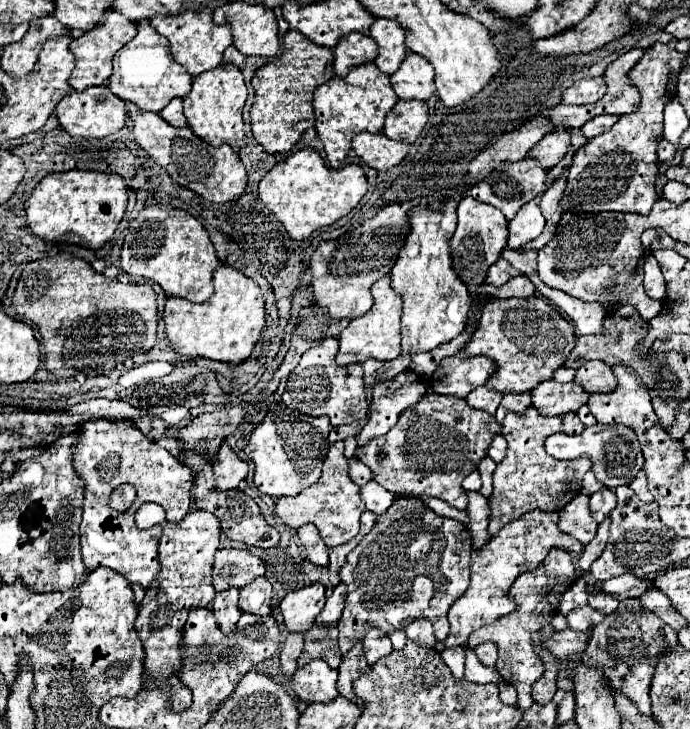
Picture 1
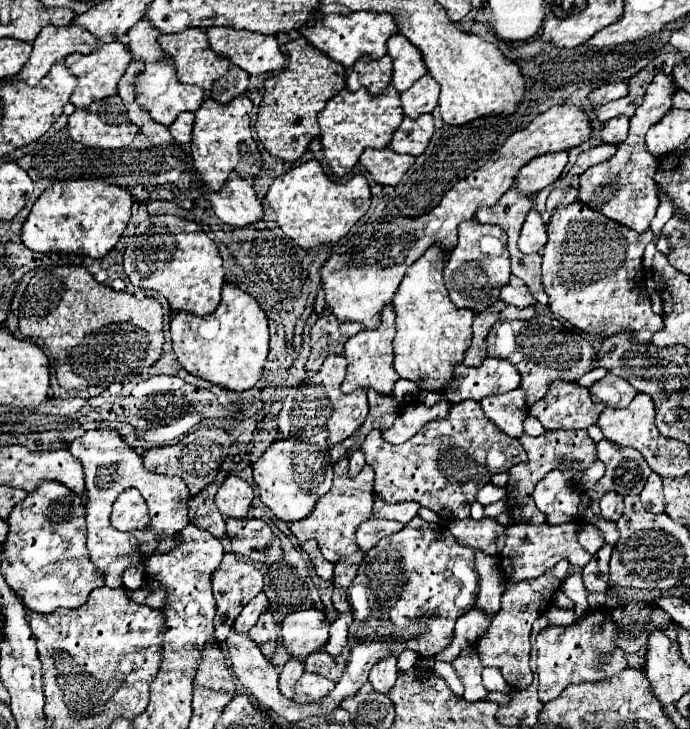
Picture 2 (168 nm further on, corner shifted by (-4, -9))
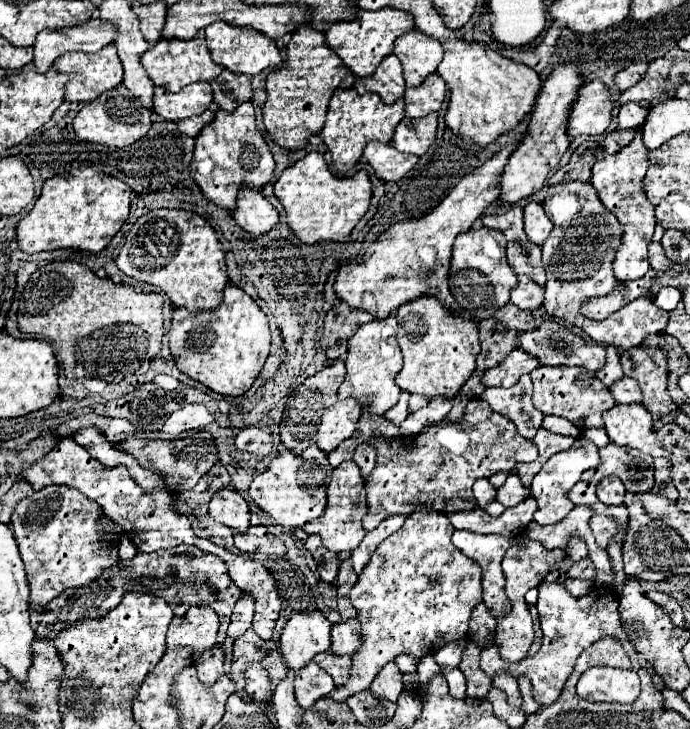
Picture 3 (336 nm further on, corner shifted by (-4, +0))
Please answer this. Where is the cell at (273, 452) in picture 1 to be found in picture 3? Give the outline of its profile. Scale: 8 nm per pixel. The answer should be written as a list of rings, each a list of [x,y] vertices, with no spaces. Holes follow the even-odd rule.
[[[316,444],[308,446],[304,452],[286,450],[272,458],[270,466],[260,472],[248,488],[250,498],[258,504],[258,508],[266,510],[276,524],[294,530],[302,528],[302,524],[318,518],[326,508],[326,488],[330,484],[332,466],[328,462],[328,454],[322,452]]]

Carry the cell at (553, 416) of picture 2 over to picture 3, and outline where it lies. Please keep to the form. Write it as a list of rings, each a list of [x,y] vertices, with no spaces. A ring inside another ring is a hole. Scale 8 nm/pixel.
[[[540,366],[530,372],[534,384],[534,406],[542,414],[554,414],[570,420],[580,430],[590,426],[602,426],[602,412],[612,408],[616,402],[610,396],[608,388],[596,378],[594,372],[586,368],[570,368],[570,366]]]

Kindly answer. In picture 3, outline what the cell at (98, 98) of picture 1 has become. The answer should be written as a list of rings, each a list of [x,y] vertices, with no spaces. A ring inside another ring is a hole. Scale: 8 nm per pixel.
[[[116,86],[106,90],[104,94],[100,94],[94,102],[88,102],[74,118],[74,132],[88,142],[96,142],[96,144],[104,144],[104,146],[130,146],[132,142],[136,142],[138,138],[142,138],[152,124],[152,114],[142,108],[132,96],[130,92],[126,92],[124,86]]]

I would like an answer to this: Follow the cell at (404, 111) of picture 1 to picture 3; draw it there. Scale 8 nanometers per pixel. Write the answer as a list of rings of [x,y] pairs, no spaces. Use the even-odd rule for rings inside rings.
[[[430,112],[422,118],[404,118],[394,132],[392,146],[406,154],[422,156],[428,146],[436,138],[436,126],[438,126],[438,114]]]

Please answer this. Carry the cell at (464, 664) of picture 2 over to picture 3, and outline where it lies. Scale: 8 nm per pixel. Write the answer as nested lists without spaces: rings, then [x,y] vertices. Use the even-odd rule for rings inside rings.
[[[460,638],[460,640],[454,640],[454,642],[448,642],[444,648],[440,648],[434,658],[438,664],[448,664],[452,668],[458,668],[460,666],[460,660],[462,660],[462,654],[466,650],[466,642],[468,638]]]

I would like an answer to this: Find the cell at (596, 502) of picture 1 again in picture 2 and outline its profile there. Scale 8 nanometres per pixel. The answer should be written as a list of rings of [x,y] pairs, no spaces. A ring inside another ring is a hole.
[[[610,491],[606,493],[602,499],[600,499],[600,509],[602,509],[602,515],[604,519],[608,521],[618,521],[622,511],[624,511],[624,501],[622,501],[622,495]]]

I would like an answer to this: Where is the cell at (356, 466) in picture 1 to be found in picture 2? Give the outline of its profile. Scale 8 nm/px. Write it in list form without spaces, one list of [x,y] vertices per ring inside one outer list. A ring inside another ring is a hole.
[[[380,499],[374,501],[374,517],[394,519],[394,521],[400,521],[400,523],[404,523],[404,525],[418,513],[418,509],[420,509],[420,505],[416,505],[416,503],[386,505],[386,503],[380,501]]]

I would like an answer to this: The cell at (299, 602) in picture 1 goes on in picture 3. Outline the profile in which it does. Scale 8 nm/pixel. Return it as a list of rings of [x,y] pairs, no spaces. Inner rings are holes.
[[[320,610],[292,612],[280,636],[280,652],[286,666],[300,670],[318,652],[330,650],[330,626]]]

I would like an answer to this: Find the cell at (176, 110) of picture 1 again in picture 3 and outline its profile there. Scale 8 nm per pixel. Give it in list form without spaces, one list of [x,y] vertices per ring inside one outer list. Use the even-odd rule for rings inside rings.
[[[206,110],[206,112],[202,112],[202,114],[198,114],[198,116],[190,116],[190,118],[178,120],[176,126],[178,126],[178,130],[180,130],[182,134],[186,134],[186,136],[190,136],[190,138],[196,138],[198,132],[208,124],[210,118],[214,118],[214,112],[212,112],[212,110]]]

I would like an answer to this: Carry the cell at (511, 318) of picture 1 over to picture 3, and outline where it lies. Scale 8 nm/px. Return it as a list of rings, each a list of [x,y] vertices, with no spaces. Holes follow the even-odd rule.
[[[548,318],[544,320],[538,328],[528,330],[528,332],[518,332],[516,336],[516,348],[528,352],[530,356],[538,358],[540,366],[582,366],[588,370],[598,370],[602,368],[604,360],[604,348],[600,344],[596,344],[590,338],[584,338],[580,334],[576,334],[572,328],[562,326],[560,322]]]

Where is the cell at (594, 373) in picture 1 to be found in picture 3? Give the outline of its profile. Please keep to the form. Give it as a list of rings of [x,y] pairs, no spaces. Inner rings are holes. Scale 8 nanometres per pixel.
[[[624,376],[620,380],[616,380],[610,388],[610,394],[614,396],[616,404],[632,404],[632,402],[642,402],[642,392],[636,380]]]

